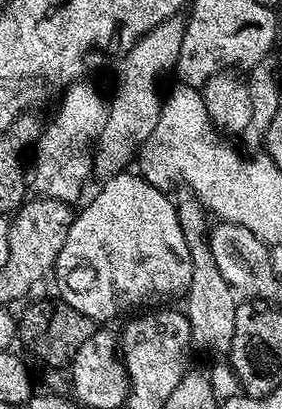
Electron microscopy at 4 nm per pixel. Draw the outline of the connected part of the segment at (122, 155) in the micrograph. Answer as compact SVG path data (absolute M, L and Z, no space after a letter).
M174 17L155 25L146 35L119 60L121 68L117 71L117 88L109 99L107 125L103 125L103 133L93 152L94 172L102 177L110 177L124 172L128 163L134 162L139 149L151 137L155 116L161 111L163 90L157 83L164 81L168 75L174 74L179 49L183 45L185 19Z

